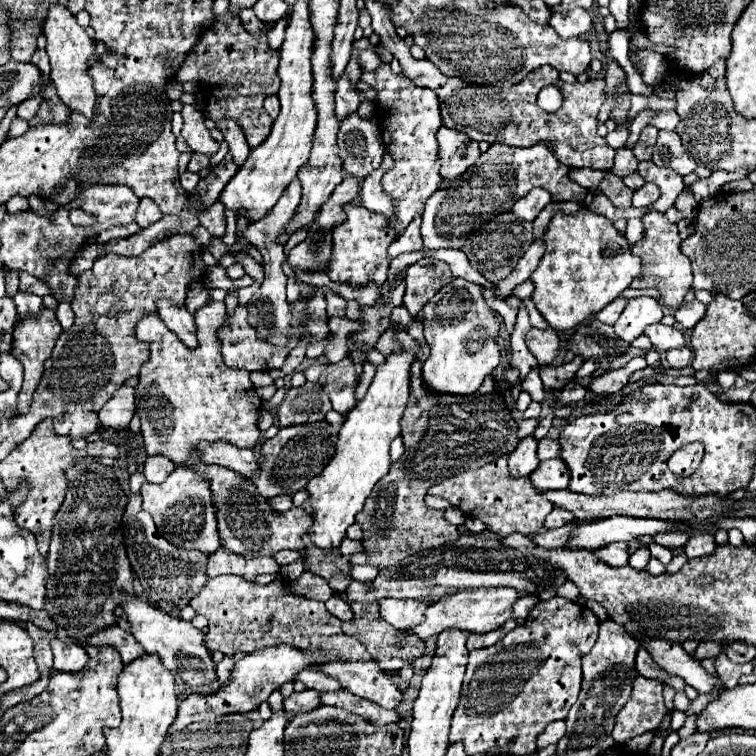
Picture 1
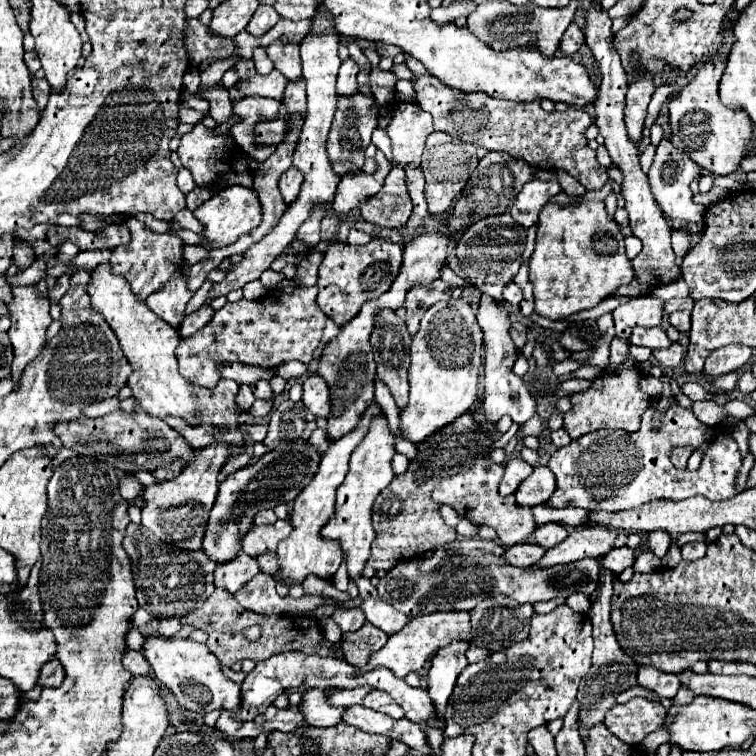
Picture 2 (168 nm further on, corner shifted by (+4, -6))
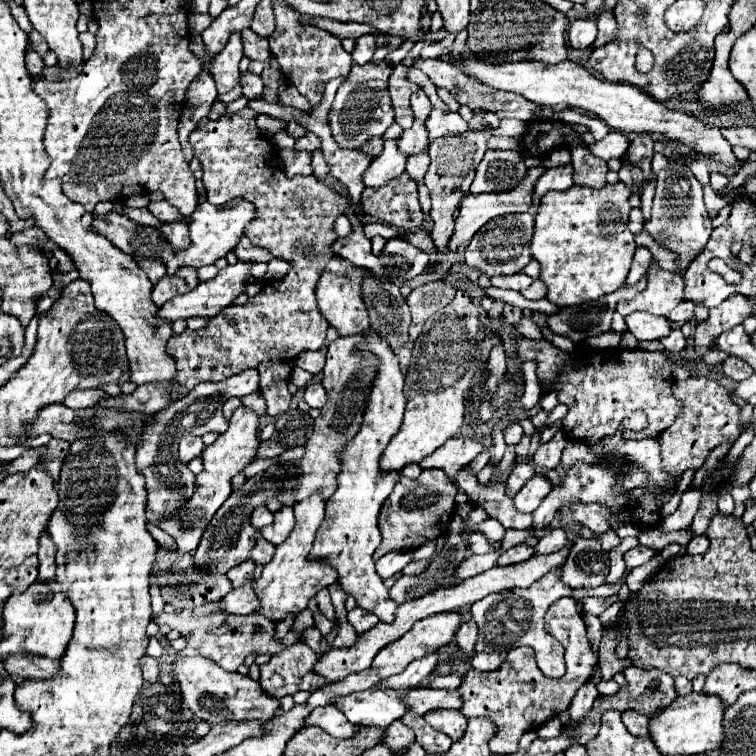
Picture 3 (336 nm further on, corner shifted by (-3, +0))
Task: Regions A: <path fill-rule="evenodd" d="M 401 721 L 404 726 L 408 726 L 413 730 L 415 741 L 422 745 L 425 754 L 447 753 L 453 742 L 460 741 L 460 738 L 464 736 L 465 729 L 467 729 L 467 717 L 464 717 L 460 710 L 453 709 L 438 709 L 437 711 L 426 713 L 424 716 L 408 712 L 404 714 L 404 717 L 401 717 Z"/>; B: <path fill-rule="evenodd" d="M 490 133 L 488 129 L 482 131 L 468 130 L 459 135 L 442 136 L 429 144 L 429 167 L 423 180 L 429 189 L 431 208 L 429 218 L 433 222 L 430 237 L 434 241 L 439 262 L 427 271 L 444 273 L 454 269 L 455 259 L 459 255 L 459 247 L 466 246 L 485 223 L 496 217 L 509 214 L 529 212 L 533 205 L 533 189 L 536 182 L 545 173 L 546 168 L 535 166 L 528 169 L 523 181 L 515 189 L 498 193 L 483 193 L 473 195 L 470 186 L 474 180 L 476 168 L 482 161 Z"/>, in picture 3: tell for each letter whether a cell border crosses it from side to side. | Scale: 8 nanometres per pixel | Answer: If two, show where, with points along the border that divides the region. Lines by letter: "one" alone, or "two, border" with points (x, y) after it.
A: two, border (423, 716), (430, 725), (443, 732), (453, 741)
B: two, border (468, 191), (462, 198), (455, 214), (454, 228), (448, 238), (446, 249), (437, 251)

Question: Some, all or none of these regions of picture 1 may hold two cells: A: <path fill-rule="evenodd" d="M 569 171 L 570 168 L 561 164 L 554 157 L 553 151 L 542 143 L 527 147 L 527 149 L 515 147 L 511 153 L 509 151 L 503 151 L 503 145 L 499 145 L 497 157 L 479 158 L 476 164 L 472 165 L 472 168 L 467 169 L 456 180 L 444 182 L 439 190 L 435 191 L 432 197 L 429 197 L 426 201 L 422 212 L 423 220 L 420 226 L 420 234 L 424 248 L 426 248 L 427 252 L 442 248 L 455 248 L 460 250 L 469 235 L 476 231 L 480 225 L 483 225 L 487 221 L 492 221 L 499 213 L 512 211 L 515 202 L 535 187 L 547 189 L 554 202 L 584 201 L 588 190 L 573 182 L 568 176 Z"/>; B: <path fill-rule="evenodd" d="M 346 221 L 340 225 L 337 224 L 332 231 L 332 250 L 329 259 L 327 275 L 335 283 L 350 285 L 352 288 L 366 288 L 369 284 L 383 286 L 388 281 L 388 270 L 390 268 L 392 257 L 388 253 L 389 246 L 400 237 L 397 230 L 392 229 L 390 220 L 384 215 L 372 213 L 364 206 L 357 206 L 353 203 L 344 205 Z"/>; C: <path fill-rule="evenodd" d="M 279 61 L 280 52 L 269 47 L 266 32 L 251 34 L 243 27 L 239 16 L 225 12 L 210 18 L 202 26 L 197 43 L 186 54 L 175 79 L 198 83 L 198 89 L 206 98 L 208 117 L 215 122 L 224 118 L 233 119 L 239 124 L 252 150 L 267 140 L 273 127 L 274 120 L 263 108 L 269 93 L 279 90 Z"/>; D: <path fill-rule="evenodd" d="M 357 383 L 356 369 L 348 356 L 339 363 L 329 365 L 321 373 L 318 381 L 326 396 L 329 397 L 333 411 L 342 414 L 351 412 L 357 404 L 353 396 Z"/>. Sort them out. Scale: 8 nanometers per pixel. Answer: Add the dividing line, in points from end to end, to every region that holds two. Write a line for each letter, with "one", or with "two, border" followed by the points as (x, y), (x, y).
A: one
B: one
C: one
D: one

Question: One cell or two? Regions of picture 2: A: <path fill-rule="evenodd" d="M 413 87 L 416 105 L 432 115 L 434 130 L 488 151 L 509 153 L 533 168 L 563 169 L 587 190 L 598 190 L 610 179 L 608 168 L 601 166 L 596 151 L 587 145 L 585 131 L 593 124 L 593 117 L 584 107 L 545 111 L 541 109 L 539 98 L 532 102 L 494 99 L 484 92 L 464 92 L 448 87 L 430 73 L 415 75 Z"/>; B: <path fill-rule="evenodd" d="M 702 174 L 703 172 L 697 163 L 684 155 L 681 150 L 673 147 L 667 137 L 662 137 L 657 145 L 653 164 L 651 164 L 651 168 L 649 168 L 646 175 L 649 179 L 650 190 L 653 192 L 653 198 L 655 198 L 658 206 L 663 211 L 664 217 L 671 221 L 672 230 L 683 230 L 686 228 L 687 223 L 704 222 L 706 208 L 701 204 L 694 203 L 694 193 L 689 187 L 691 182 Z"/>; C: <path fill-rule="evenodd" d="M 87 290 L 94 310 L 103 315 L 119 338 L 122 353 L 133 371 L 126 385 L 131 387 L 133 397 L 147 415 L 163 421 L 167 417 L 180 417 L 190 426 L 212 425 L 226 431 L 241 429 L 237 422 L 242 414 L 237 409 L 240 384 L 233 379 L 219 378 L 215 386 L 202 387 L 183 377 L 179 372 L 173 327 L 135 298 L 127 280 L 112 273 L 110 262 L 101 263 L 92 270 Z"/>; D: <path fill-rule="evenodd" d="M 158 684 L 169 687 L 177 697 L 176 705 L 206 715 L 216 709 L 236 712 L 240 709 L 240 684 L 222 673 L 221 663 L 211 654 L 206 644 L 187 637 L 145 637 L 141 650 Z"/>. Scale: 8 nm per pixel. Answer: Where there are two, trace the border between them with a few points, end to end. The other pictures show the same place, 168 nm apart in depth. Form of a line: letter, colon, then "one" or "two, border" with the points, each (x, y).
A: one
B: one
C: one
D: one

